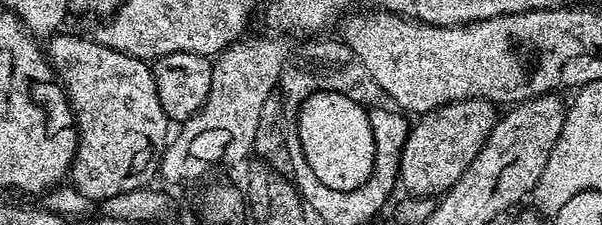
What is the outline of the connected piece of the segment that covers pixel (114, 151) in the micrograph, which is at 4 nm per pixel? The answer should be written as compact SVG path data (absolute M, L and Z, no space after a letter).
M57 32L52 35L46 46L46 57L67 97L78 131L76 159L72 161L70 171L71 185L75 186L82 196L95 200L145 189L151 183L148 181L157 177L160 160L170 142L170 119L162 108L162 100L158 100L152 66L143 58L106 48L102 43L90 38L88 40L79 38L76 34L64 33Z

